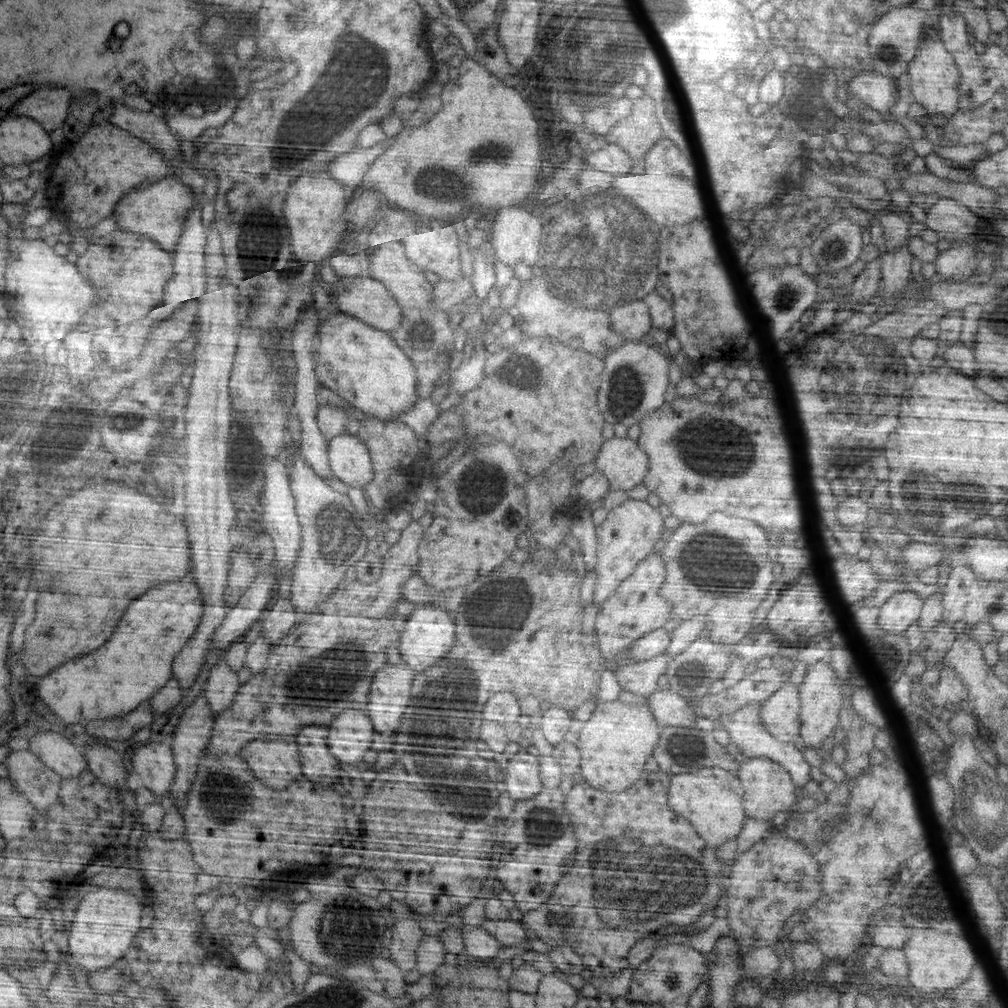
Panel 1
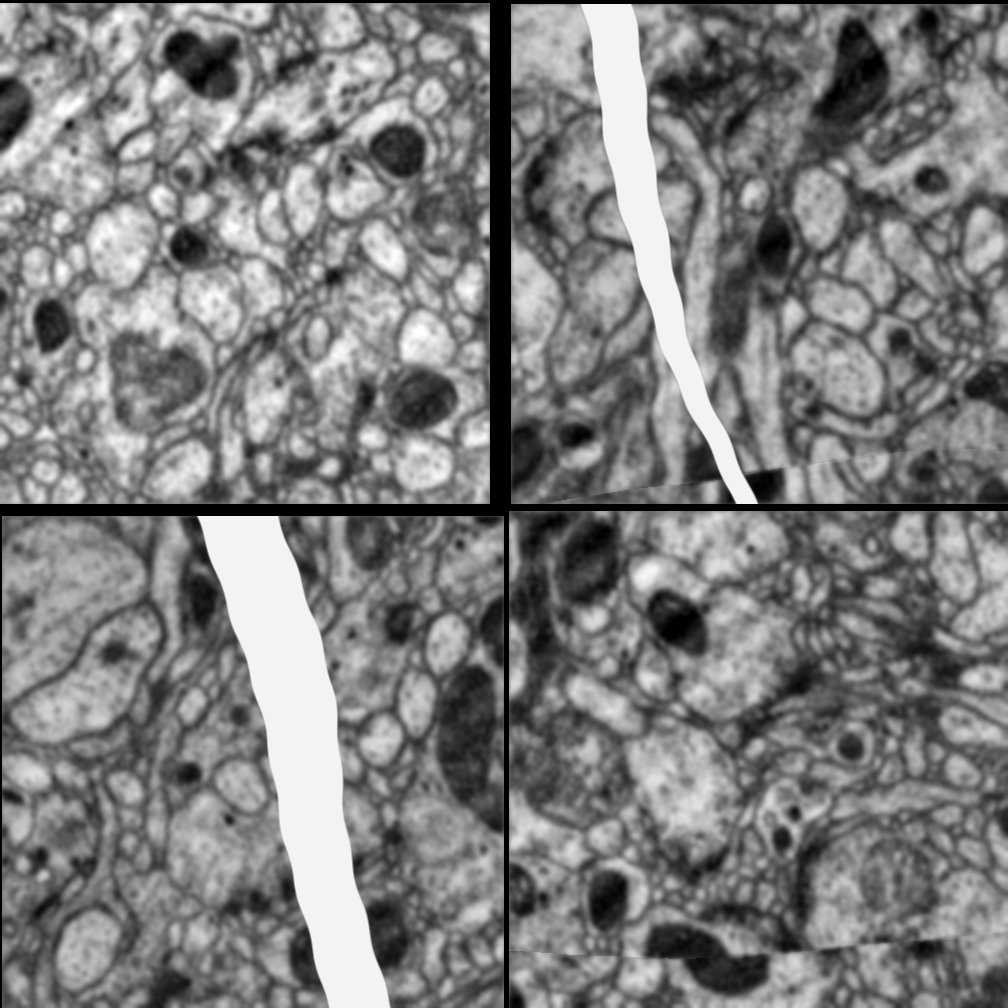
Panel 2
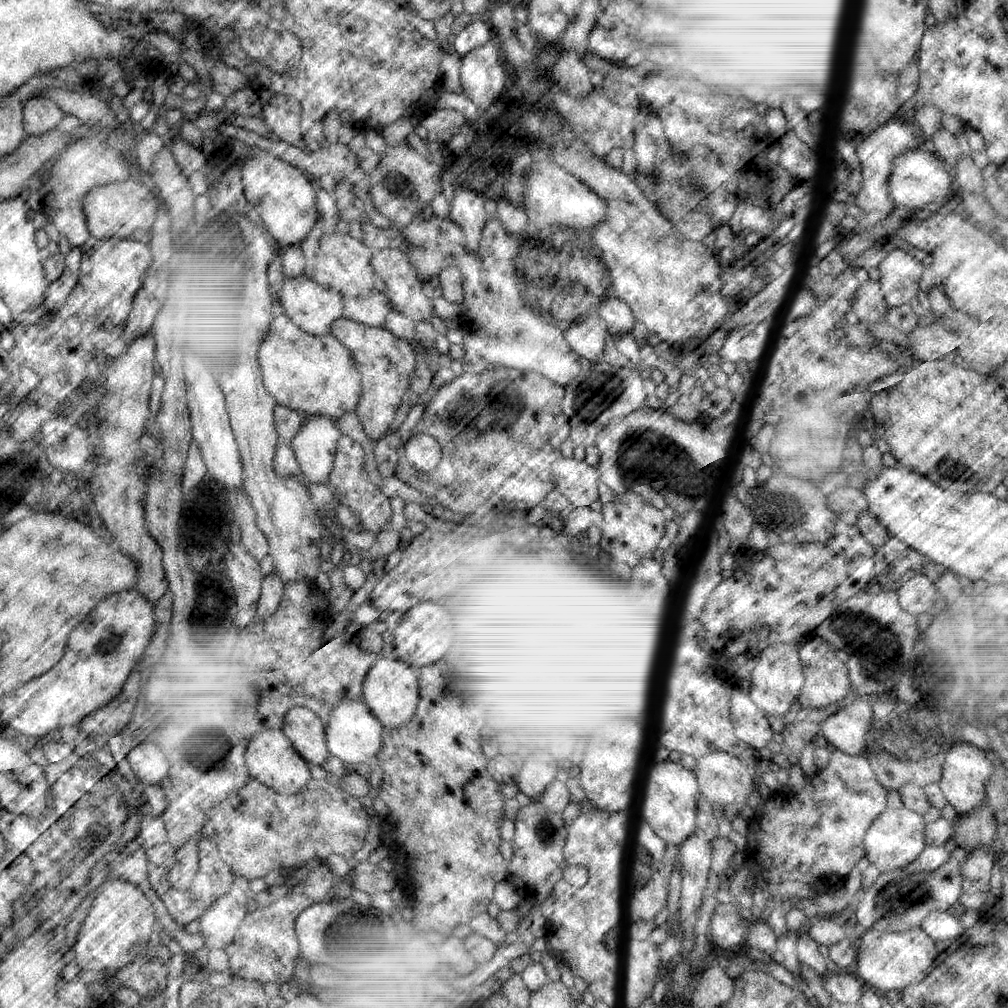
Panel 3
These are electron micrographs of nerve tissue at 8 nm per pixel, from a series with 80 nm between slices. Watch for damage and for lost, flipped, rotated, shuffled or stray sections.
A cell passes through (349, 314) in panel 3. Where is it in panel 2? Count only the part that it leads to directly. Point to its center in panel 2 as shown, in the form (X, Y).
(913, 305)

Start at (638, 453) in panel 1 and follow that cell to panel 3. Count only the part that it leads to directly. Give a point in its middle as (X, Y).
(577, 481)

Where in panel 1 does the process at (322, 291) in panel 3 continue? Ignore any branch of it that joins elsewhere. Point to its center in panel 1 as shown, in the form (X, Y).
(365, 298)

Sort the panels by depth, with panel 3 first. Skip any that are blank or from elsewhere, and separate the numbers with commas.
3, 2, 1

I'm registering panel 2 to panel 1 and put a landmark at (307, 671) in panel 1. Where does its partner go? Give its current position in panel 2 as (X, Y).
(343, 676)

